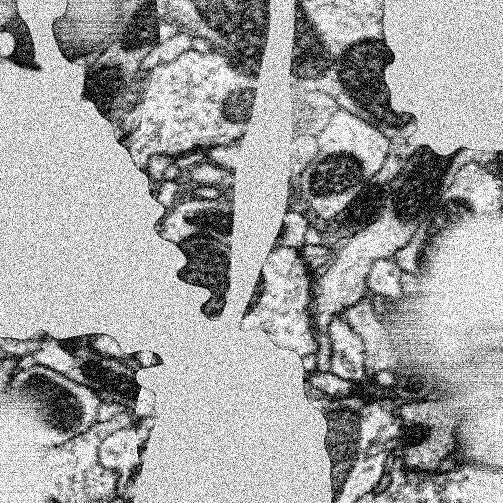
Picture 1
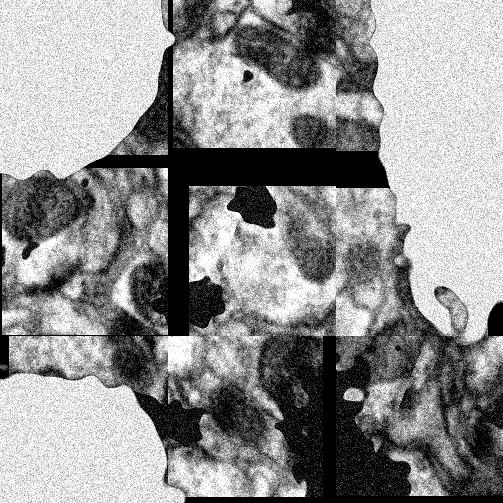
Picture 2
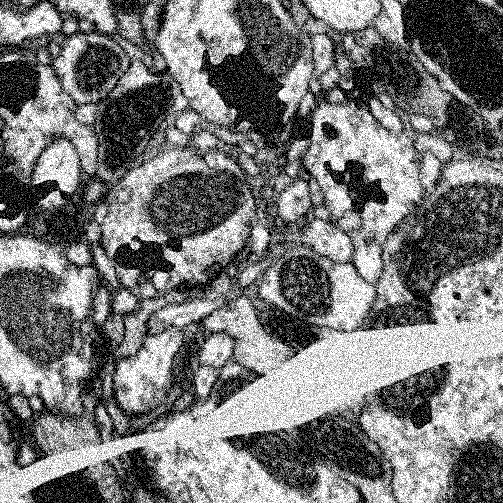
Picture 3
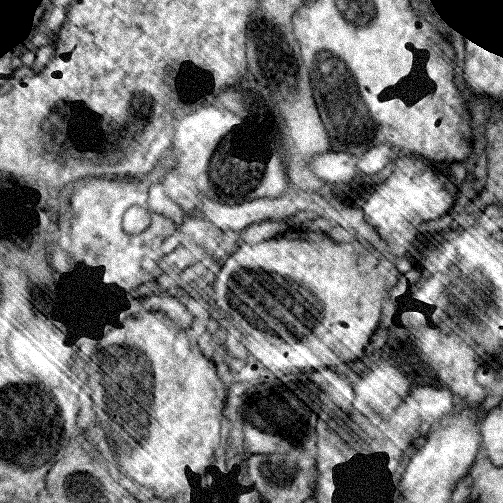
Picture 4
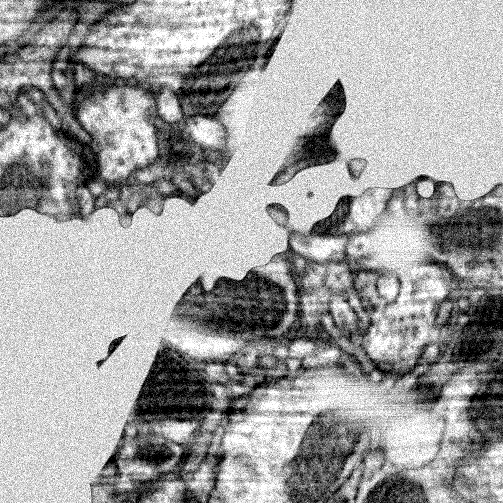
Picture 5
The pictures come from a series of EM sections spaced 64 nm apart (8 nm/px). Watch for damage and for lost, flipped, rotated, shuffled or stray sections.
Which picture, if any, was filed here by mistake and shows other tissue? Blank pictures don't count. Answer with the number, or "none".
none

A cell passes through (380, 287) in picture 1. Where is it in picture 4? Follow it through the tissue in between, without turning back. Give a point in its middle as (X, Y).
(330, 165)

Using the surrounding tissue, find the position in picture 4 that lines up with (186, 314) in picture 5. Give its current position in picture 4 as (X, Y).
(295, 335)

